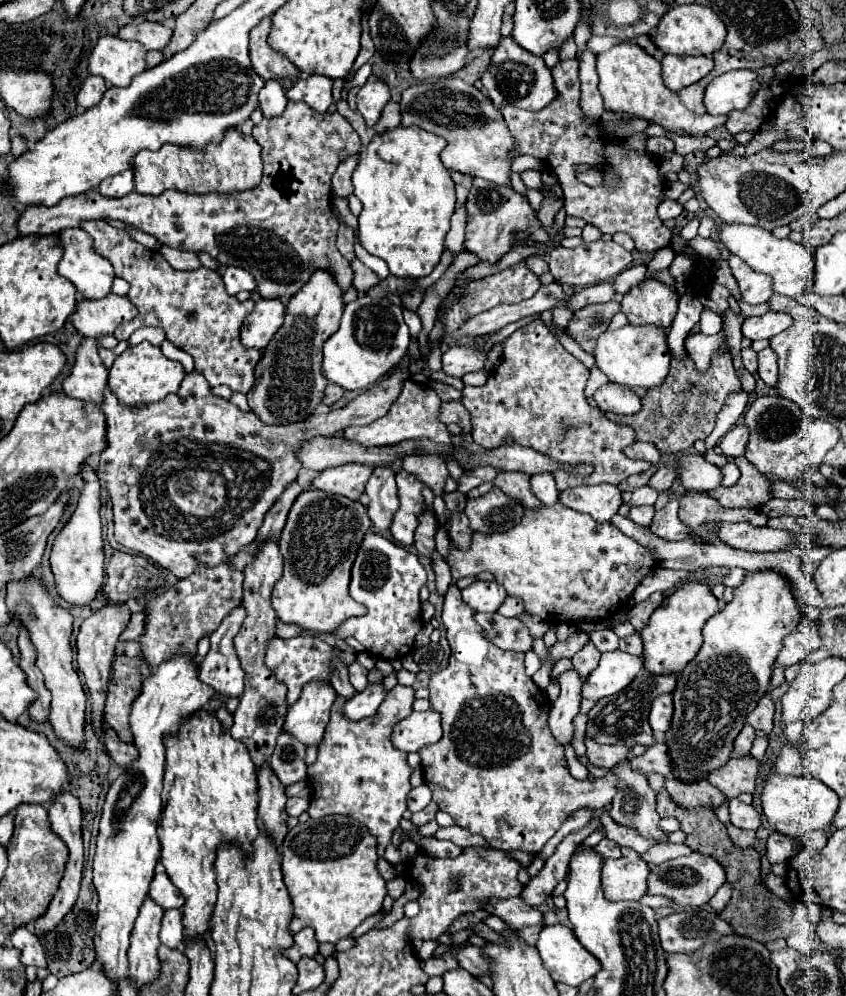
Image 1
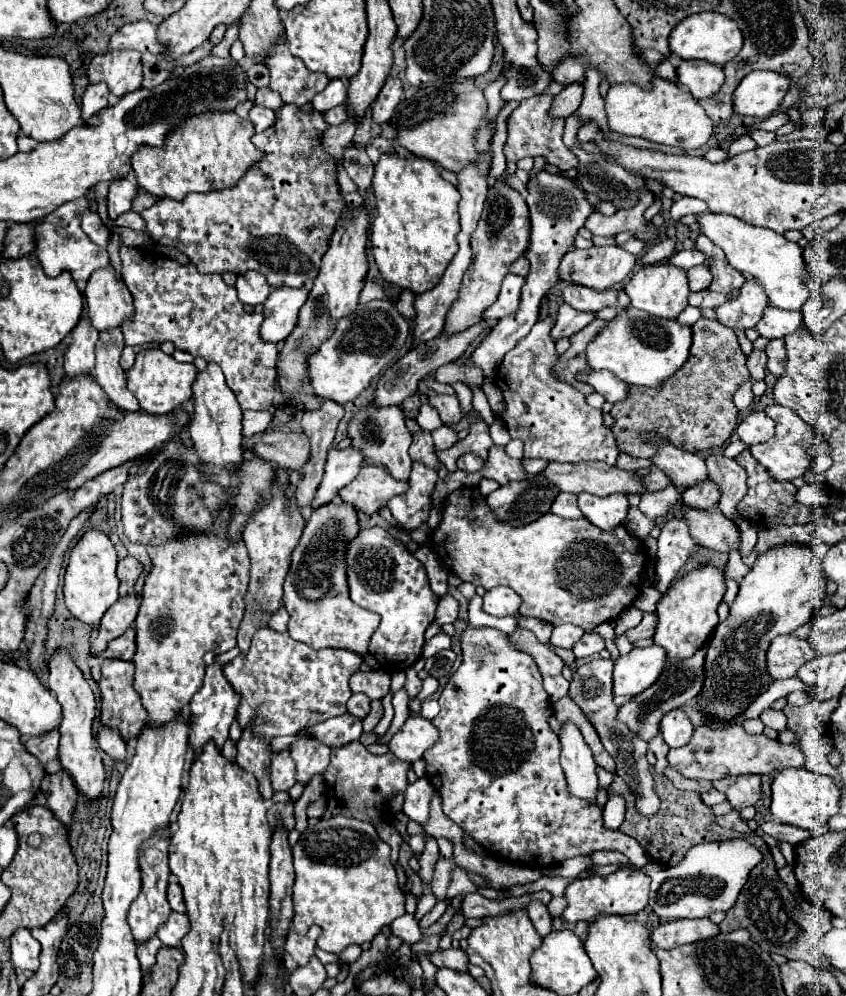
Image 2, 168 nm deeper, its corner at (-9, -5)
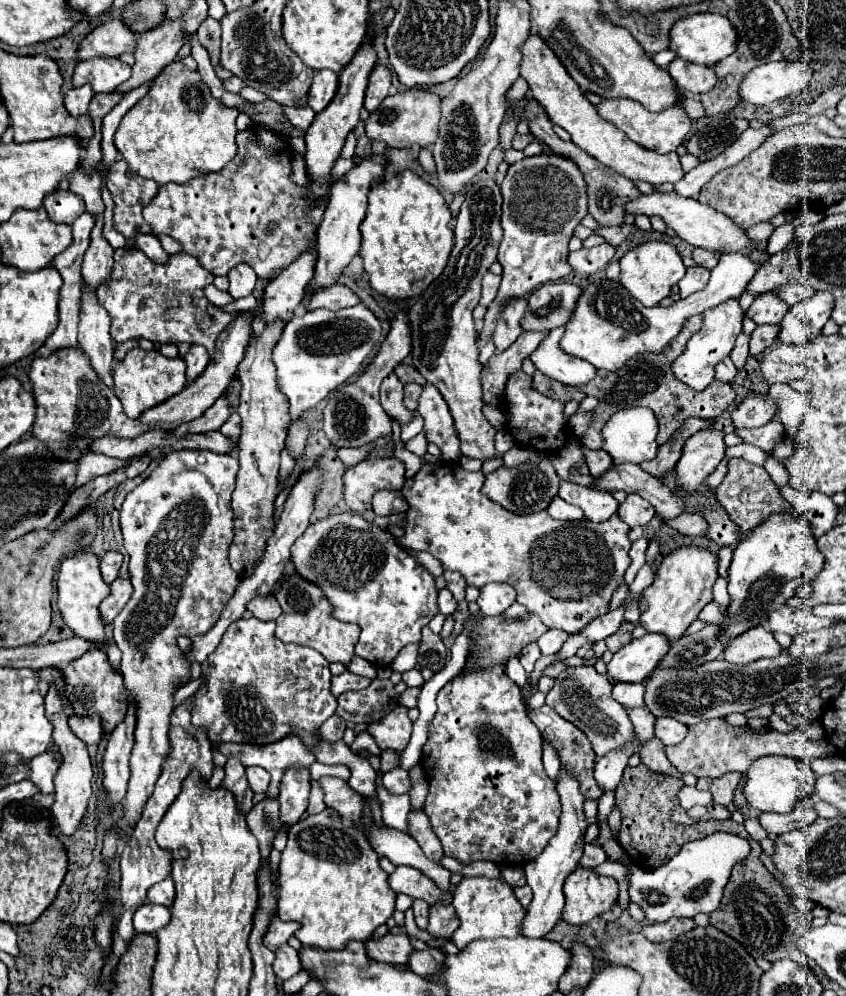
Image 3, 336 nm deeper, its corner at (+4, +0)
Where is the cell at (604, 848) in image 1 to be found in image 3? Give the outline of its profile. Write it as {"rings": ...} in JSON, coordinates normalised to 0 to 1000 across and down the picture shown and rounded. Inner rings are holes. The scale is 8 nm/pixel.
{"rings":[[[694,847],[689,853],[689,861],[684,863],[684,869],[689,871],[703,871],[717,863],[715,853],[708,847]]]}

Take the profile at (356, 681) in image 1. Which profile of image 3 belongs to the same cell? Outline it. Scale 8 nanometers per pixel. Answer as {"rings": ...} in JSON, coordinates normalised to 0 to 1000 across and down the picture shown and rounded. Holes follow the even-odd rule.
{"rings":[[[408,673],[405,677],[394,679],[394,683],[391,683],[391,695],[396,699],[401,699],[401,697],[405,697],[410,693],[429,693],[429,691],[436,689],[436,685],[439,685],[436,681],[429,681],[429,679],[422,679],[422,677]]]}

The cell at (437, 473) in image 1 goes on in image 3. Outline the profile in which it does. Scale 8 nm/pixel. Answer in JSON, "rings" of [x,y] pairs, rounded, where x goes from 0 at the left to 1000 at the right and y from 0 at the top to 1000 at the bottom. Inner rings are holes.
{"rings":[[[460,376],[450,384],[450,408],[460,418],[469,420],[474,428],[488,420],[488,414],[476,406],[476,386],[467,376]]]}

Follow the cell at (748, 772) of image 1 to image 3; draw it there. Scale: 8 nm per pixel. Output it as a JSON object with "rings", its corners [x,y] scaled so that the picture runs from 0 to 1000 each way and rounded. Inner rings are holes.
{"rings":[[[859,775],[850,781],[826,781],[824,791],[826,793],[838,793],[840,799],[843,799],[843,805],[848,805],[852,809],[859,809],[859,807],[866,805],[866,795],[869,795],[874,783],[876,783],[874,775]]]}

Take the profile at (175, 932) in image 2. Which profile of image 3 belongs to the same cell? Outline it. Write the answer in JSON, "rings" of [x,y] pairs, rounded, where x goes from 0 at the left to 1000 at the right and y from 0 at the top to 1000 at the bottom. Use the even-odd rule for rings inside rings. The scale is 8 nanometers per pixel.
{"rings":[[[171,906],[157,918],[157,930],[160,930],[160,936],[183,938],[188,932],[193,932],[200,926],[200,922],[202,922],[200,912],[186,910],[186,908],[178,908],[178,906]]]}

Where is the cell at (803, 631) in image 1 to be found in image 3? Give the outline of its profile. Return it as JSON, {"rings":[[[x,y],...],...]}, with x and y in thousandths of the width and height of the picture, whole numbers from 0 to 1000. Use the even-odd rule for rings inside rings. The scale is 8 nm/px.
{"rings":[[[892,629],[883,633],[883,637],[874,637],[874,641],[857,647],[855,661],[866,667],[885,667],[897,661],[916,661],[923,655],[911,635],[904,629]]]}

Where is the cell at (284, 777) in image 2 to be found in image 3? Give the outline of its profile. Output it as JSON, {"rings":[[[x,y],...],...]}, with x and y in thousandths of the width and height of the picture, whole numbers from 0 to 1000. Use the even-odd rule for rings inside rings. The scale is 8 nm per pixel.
{"rings":[[[294,769],[294,771],[290,771],[290,779],[292,779],[292,785],[294,785],[299,795],[311,795],[311,797],[316,795],[316,791],[318,791],[318,777],[311,771]]]}

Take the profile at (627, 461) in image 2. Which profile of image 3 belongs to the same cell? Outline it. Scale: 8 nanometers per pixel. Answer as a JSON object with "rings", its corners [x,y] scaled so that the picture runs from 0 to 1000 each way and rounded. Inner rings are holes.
{"rings":[[[689,452],[689,458],[691,458],[691,464],[694,464],[696,472],[699,472],[699,478],[708,478],[717,470],[725,468],[725,462],[713,452]]]}

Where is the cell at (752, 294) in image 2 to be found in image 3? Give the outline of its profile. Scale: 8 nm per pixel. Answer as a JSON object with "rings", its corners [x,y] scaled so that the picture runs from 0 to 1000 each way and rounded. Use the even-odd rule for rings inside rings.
{"rings":[[[859,301],[836,313],[831,313],[831,327],[826,329],[826,333],[822,333],[807,355],[796,363],[793,371],[796,376],[807,384],[812,386],[817,392],[822,394],[831,394],[840,384],[843,384],[843,378],[845,378],[845,367],[857,359],[862,357],[862,353],[866,351],[869,347],[869,339],[871,335],[878,331],[876,327],[876,321],[878,321],[878,311],[874,307],[874,301]]]}

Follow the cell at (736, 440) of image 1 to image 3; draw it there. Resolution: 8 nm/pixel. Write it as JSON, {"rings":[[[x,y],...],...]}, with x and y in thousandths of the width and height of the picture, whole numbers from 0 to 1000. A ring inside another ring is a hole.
{"rings":[[[883,396],[878,404],[866,412],[864,420],[869,430],[897,430],[914,422],[916,412],[918,408],[909,396]]]}

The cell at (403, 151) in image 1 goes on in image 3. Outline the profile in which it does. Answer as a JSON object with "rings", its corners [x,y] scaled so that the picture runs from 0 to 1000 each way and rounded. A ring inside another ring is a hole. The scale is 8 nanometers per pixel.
{"rings":[[[479,171],[479,175],[469,175],[460,183],[448,183],[436,193],[436,211],[434,219],[427,225],[427,253],[429,269],[436,277],[439,289],[448,295],[467,301],[483,301],[495,297],[526,269],[528,259],[535,249],[535,231],[531,229],[533,213],[521,197],[521,193],[507,185],[505,181],[491,177],[491,173]]]}

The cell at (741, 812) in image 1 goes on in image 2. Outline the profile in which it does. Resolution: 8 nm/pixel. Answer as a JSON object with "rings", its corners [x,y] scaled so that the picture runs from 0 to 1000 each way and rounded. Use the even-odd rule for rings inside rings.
{"rings":[[[905,824],[905,826],[896,828],[896,834],[905,836],[905,838],[913,838],[913,840],[917,840],[922,844],[931,844],[936,848],[943,848],[950,842],[957,840],[957,836],[950,834],[950,832],[943,832],[943,830],[936,830],[936,828],[927,828],[927,826],[917,826],[917,824]]]}

